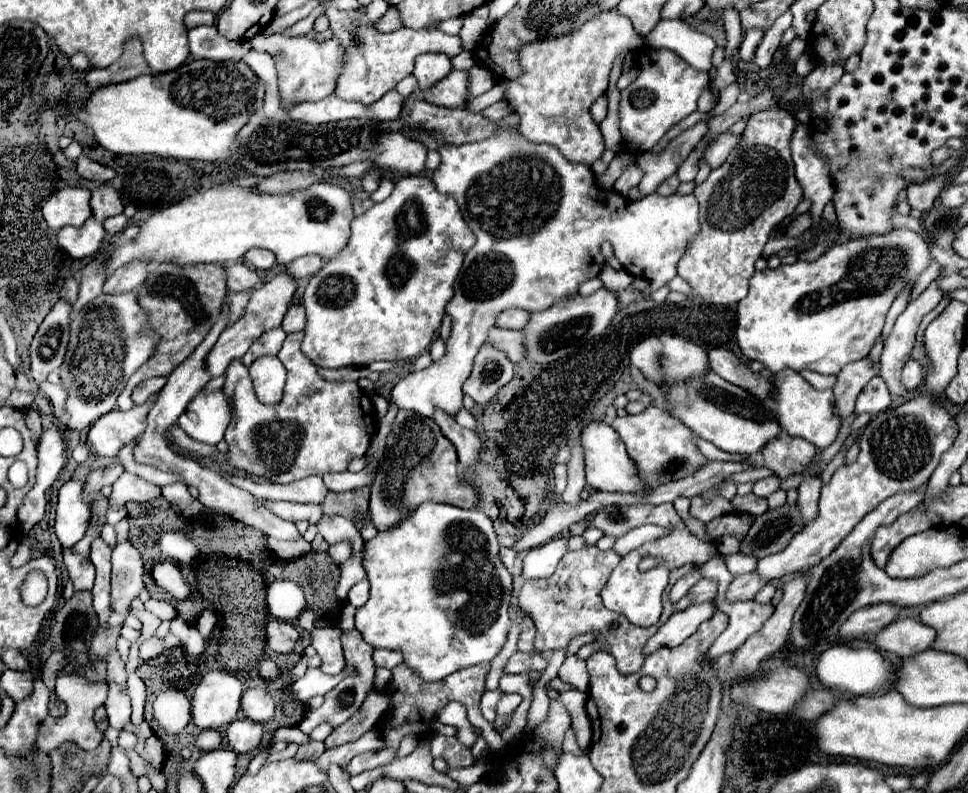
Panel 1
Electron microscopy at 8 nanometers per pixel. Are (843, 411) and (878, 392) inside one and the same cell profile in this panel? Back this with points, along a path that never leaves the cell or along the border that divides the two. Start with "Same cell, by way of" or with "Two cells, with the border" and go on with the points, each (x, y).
Two cells, with the border (854, 416), (853, 412), (855, 402), (857, 396), (860, 394), (860, 391), (862, 391), (862, 389), (864, 389), (864, 387), (876, 375), (879, 375)

